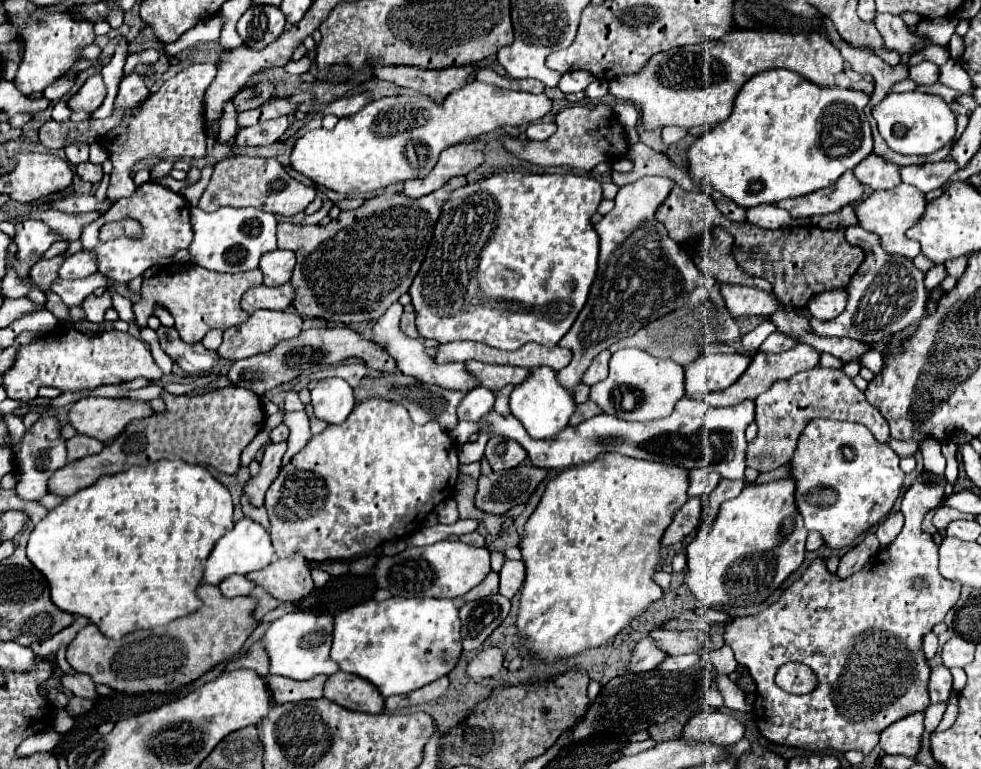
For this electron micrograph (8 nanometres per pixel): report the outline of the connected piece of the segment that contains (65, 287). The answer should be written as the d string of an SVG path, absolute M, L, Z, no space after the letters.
M93 273L91 277L85 277L85 279L57 279L51 285L51 289L63 299L67 307L75 307L75 305L81 305L83 299L91 295L97 287L105 287L107 281L111 279L107 279L105 275Z

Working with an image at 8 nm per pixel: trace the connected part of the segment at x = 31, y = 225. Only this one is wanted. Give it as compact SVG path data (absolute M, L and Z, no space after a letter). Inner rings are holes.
M23 221L23 223L17 223L17 235L13 239L15 245L19 247L17 259L19 261L29 261L33 255L43 259L43 255L49 249L49 245L59 241L59 239L61 237L51 233L47 229L47 225L43 225L41 221Z

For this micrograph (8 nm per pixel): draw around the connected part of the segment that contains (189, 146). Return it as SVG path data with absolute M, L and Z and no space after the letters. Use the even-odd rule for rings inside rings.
M195 63L159 87L159 91L151 93L143 103L137 107L115 109L121 111L119 125L113 127L105 137L99 139L105 145L109 159L113 163L111 183L107 189L107 197L117 201L121 197L133 195L137 185L133 183L131 169L145 157L203 157L207 153L207 123L205 123L205 107L203 95L211 81L217 77L217 65L213 63Z

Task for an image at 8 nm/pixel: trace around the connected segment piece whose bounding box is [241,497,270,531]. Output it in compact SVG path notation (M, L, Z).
M241 497L241 505L243 505L243 513L245 513L245 515L249 515L253 521L257 521L259 525L263 525L265 531L269 531L270 522L265 507L257 507L257 509L251 507L249 501L247 501L247 497Z

